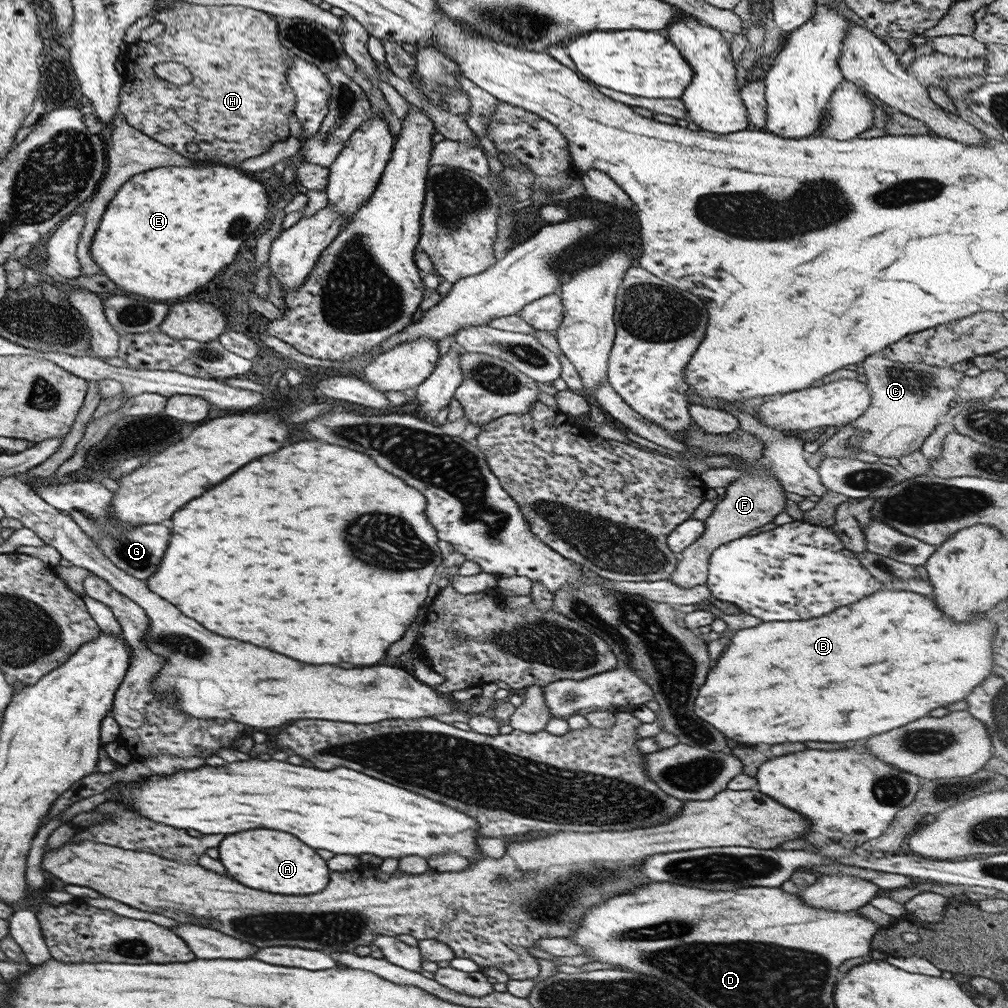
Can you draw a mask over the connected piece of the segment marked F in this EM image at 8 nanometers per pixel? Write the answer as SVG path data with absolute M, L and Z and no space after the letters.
M757 459L755 461L743 460L742 464L736 467L739 476L725 486L724 497L718 498L714 503L713 510L703 522L704 532L678 554L675 569L667 578L671 584L679 588L704 585L708 575L709 557L713 550L726 542L747 536L747 533L753 529L771 523L778 513L784 511L787 499L784 495L785 490L777 484L773 476L757 470L760 464L764 463Z

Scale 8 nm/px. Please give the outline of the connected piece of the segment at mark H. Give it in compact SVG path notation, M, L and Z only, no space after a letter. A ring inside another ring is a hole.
M175 1L175 3L171 3L171 5L167 7L157 10L157 12L153 14L153 17L156 22L161 22L163 26L165 26L162 35L153 38L150 42L127 44L126 47L124 47L124 56L121 60L123 70L121 75L118 110L129 126L133 126L135 130L173 149L189 160L213 162L213 164L231 167L236 167L238 163L243 162L243 160L247 158L265 154L265 151L269 150L275 142L279 142L288 137L289 129L287 128L287 120L289 120L289 114L294 112L295 106L294 94L292 93L289 83L287 83L287 79L285 79L287 66L291 64L291 55L278 40L277 17L275 15L267 14L265 11L253 10L240 6L201 6L201 4ZM167 61L177 62L177 64L185 66L185 68L191 72L191 80L187 84L175 86L175 84L171 84L157 77L153 72L153 66L158 62Z

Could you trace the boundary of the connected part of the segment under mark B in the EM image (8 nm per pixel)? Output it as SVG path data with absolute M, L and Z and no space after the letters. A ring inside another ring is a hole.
M885 588L865 596L865 600L857 600L851 606L841 606L821 618L811 620L795 620L795 622L761 622L755 628L737 630L731 638L731 646L723 650L715 666L707 672L705 682L699 688L699 694L695 698L695 714L707 720L711 726L715 726L725 738L743 744L743 746L757 746L757 744L781 744L781 742L849 742L881 734L893 728L899 728L907 722L913 722L921 716L925 716L929 710L947 706L951 702L963 700L973 686L977 686L989 672L991 666L991 636L993 636L993 624L989 624L985 618L973 616L975 620L957 626L949 622L939 610L933 606L933 598L917 594L911 591L887 590Z

